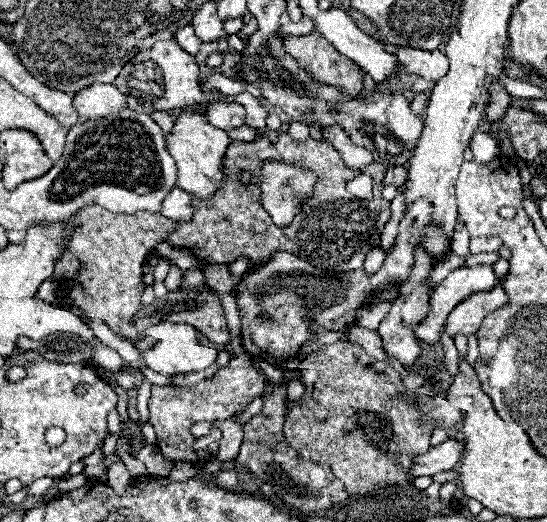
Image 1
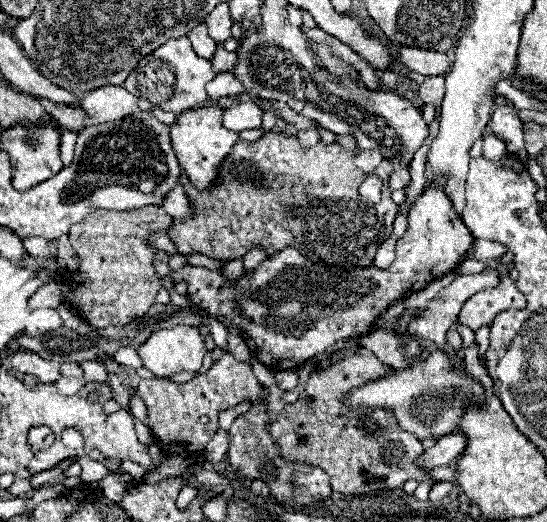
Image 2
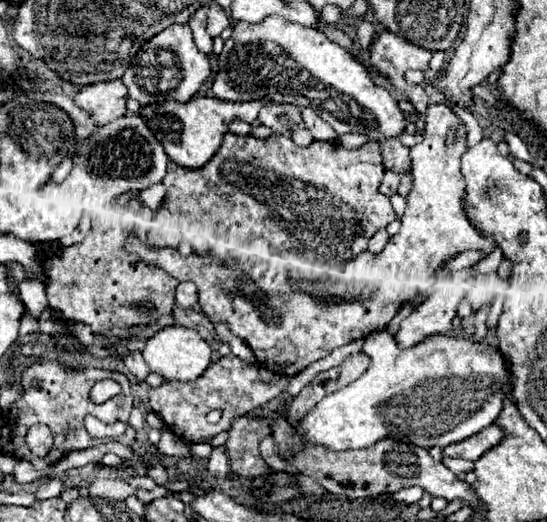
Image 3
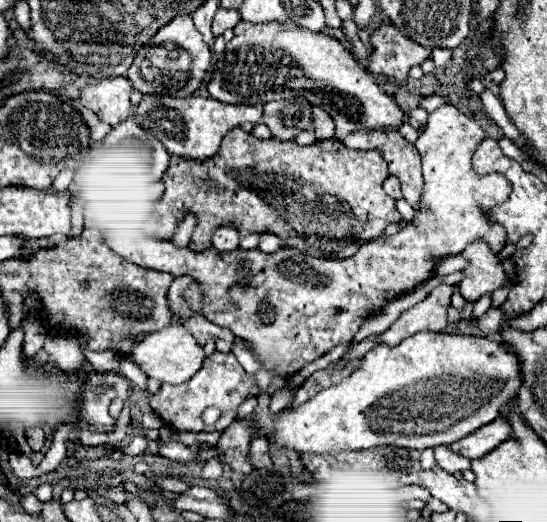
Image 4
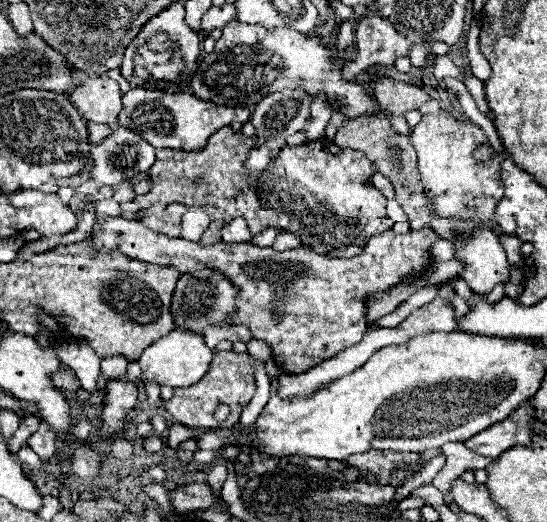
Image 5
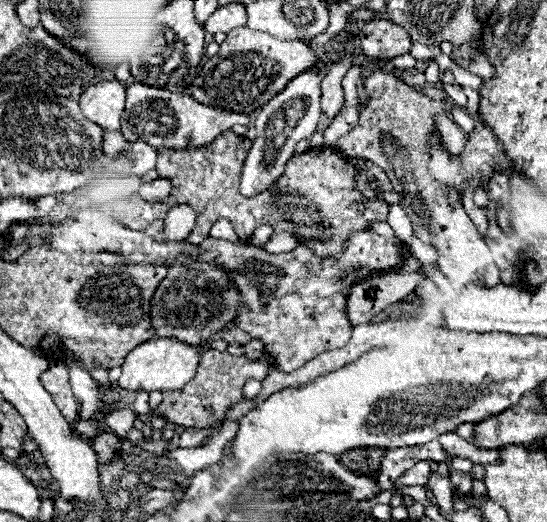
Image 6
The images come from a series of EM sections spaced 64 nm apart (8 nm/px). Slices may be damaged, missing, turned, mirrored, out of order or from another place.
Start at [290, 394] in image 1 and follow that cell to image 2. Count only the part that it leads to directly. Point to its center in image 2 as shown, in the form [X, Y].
[287, 381]

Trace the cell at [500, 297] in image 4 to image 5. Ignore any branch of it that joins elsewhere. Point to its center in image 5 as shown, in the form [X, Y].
[514, 288]

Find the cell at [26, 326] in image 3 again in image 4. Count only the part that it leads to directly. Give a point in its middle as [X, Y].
[9, 372]

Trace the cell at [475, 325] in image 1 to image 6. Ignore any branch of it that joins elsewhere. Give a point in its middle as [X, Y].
[392, 130]

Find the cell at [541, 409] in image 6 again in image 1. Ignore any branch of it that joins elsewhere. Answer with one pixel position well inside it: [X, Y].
[449, 455]

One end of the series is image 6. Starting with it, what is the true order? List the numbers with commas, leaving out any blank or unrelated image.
6, 5, 4, 3, 2, 1

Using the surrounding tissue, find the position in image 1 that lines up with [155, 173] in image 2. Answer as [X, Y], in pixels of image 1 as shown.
[145, 170]

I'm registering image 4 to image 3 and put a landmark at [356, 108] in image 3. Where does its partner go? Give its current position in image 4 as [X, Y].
[361, 109]

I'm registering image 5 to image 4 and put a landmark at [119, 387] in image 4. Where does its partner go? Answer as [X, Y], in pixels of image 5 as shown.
[128, 388]

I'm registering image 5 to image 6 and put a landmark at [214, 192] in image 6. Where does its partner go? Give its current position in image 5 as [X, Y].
[209, 188]

